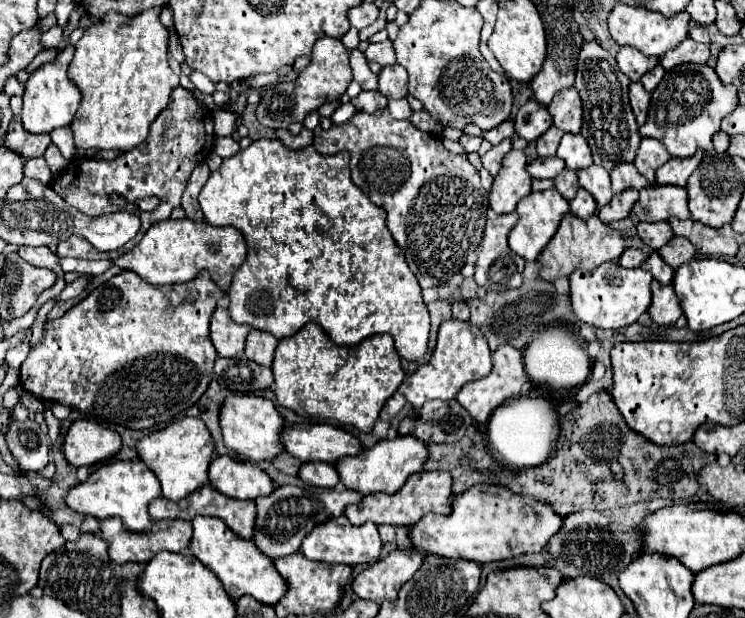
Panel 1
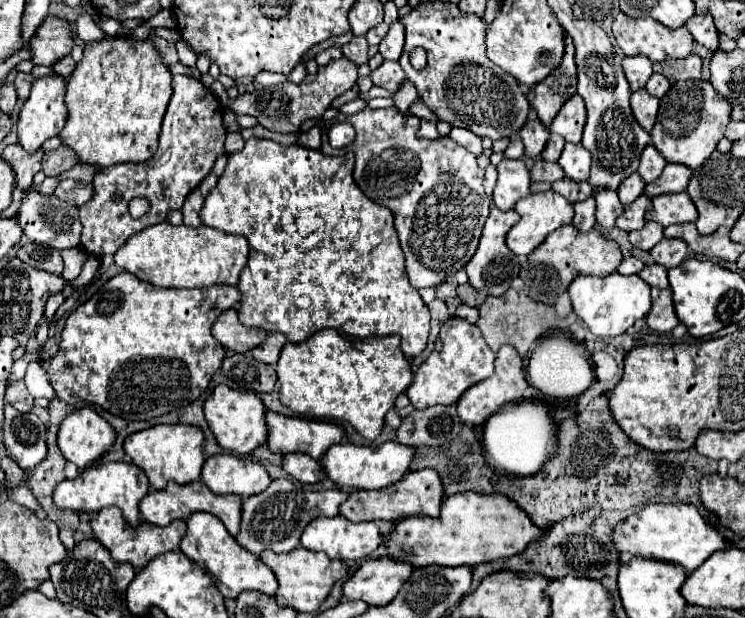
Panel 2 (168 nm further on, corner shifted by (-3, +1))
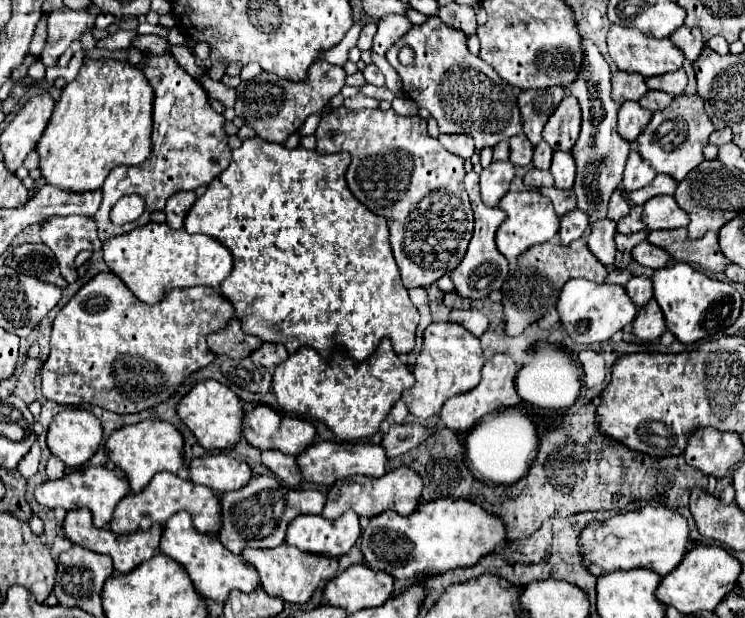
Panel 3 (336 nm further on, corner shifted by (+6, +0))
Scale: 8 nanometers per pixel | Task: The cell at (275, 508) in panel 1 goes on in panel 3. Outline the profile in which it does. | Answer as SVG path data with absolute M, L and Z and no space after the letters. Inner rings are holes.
M253 476L249 484L237 492L225 492L221 498L223 528L219 540L233 554L243 548L277 548L285 540L287 524L299 514L321 514L327 498L317 490L285 490L275 476Z

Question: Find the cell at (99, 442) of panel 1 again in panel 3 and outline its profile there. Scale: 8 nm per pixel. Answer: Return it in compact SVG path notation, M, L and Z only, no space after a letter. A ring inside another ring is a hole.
M87 410L59 412L47 432L47 446L53 456L77 468L89 462L101 444L101 422Z

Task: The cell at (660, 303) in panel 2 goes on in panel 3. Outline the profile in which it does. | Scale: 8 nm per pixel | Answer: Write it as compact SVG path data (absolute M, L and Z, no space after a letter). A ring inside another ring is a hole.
M649 300L633 320L633 334L641 340L655 340L667 330L663 312L657 306L657 300Z

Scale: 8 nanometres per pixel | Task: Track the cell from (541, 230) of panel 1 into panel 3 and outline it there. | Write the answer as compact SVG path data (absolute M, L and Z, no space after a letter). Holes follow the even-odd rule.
M507 192L499 208L507 212L507 220L497 230L497 248L501 254L505 254L509 260L523 254L533 244L541 244L551 240L559 232L559 216L553 210L553 202L543 196L541 192Z

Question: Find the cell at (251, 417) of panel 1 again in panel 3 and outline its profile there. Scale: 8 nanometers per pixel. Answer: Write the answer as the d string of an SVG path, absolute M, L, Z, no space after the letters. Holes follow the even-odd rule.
M199 380L179 402L177 414L205 450L231 450L243 438L243 402L217 380Z

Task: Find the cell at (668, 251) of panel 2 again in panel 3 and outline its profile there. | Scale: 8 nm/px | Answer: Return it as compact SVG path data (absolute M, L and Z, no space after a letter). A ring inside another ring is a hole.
M647 240L645 242L641 242L639 246L635 246L633 248L633 258L641 264L641 266L647 266L647 268L663 268L663 266L667 266L667 262L669 262L669 252L665 252L663 248L659 248L659 246L653 246L653 244L649 244Z

